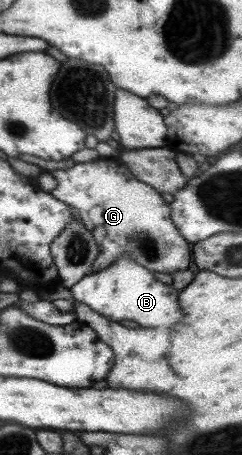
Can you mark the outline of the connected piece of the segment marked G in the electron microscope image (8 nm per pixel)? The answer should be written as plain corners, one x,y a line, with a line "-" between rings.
99,157
90,162
77,162
73,167
49,170
48,172
57,180
57,185
48,192
55,199
63,201
64,204
75,209
79,221
86,225
97,242
99,255
92,265
95,272
107,269
124,255
128,255
131,261
136,261
154,273
172,274
186,270
191,265
192,246
175,227
171,219
172,207
170,204
163,200
156,189
139,181
118,158

